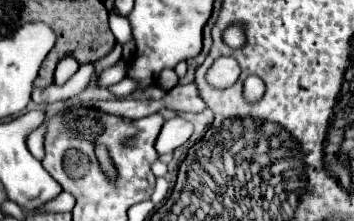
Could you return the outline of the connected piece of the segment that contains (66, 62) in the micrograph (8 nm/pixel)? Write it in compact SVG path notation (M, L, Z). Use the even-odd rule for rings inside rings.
M66 54L66 58L62 58L62 62L58 62L56 72L54 72L54 84L62 86L70 80L70 76L78 70L78 62L76 58L70 58L70 54Z

